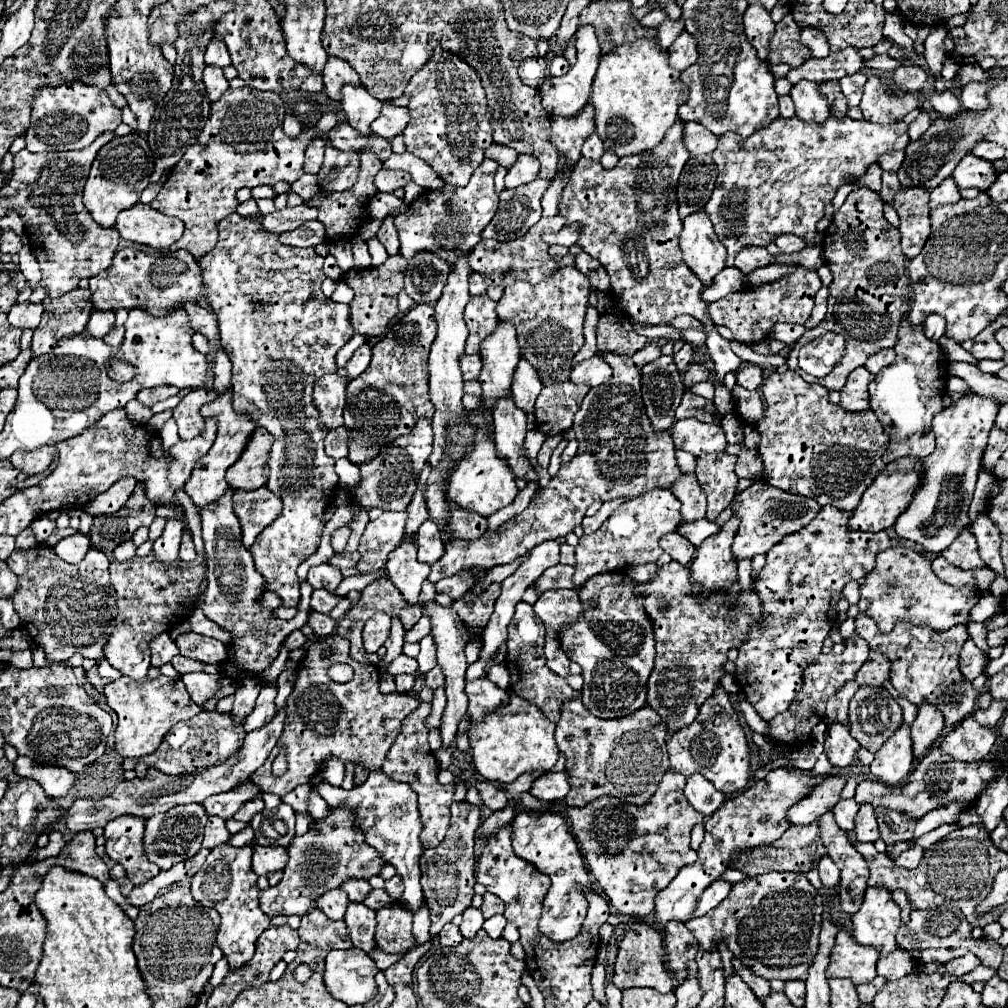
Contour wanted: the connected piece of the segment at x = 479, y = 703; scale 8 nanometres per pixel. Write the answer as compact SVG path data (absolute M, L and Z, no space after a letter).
M488 677L468 681L464 691L468 695L468 713L472 721L480 721L488 711L494 711L508 701L508 691L496 687Z

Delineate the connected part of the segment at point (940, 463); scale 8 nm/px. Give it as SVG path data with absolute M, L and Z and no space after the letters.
M966 391L958 401L952 401L946 409L934 415L932 429L936 433L936 449L924 459L926 471L922 477L922 487L918 489L912 505L894 525L898 537L920 543L930 553L942 553L958 537L958 533L968 527L968 505L972 501L986 439L998 409L998 401Z

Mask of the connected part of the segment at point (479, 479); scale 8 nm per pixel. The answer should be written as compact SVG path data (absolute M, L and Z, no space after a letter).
M476 409L476 411L470 411L470 417L474 417L474 425L478 425L478 445L474 447L474 453L470 453L470 457L462 461L462 465L454 471L454 477L450 479L450 489L446 495L460 509L474 511L482 517L490 517L492 513L496 513L498 509L514 501L514 497L518 495L518 487L516 487L516 477L506 465L506 461L498 459L494 453L494 441L486 427L484 415Z

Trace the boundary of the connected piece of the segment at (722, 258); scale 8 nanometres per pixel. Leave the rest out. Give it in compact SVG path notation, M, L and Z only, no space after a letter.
M704 211L692 213L684 219L680 249L684 263L704 287L710 287L716 273L726 267L726 247L714 237L714 229Z

